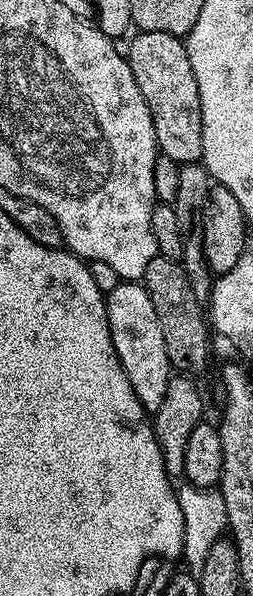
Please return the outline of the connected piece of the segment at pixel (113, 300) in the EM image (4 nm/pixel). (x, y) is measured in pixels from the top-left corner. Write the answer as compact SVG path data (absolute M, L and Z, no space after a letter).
M121 281L117 289L106 292L105 298L113 349L121 361L125 377L129 377L129 385L133 385L133 393L137 393L137 401L141 401L144 411L157 412L161 409L161 401L165 401L165 389L169 389L173 378L169 353L165 353L165 337L161 337L161 321L157 321L157 309L153 309L153 301L149 301L149 293L139 281Z

